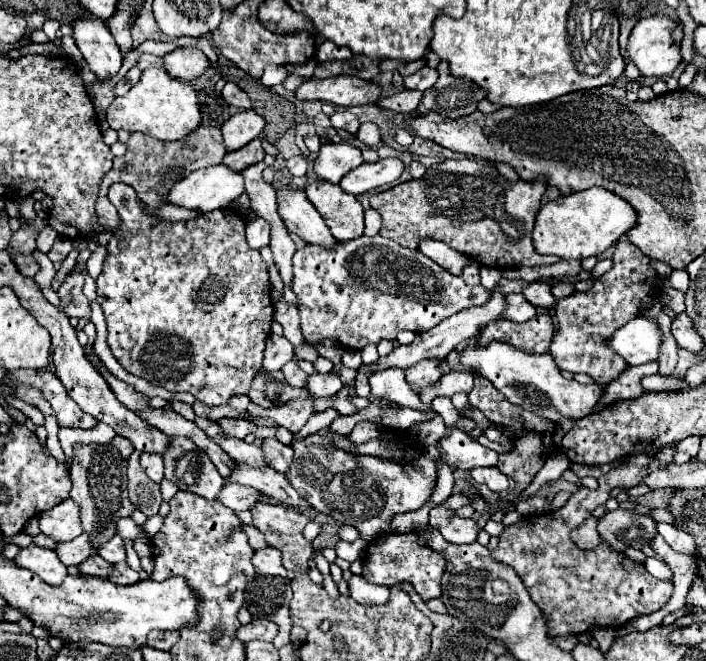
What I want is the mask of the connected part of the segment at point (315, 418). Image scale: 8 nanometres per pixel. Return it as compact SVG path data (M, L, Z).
M327 409L327 411L315 413L315 415L311 415L311 419L307 421L307 425L301 429L301 433L295 435L295 437L305 437L305 435L309 435L311 431L313 431L313 433L315 433L315 431L321 431L325 425L329 425L329 423L335 421L337 417L339 417L339 411L335 411L335 409Z

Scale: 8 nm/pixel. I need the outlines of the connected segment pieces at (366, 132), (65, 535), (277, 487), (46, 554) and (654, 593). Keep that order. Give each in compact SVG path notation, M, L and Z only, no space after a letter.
M361 123L359 131L357 131L357 141L363 143L365 147L371 147L375 149L383 137L381 137L381 129L375 125L375 123Z
M67 499L53 509L39 513L39 527L41 533L55 539L57 543L75 539L79 533L83 533L79 521L79 505L73 499Z
M239 465L239 469L235 469L235 473L231 473L229 481L239 483L239 485L247 485L247 487L255 487L261 493L273 497L275 501L299 509L303 513L309 513L313 507L299 497L299 493L293 489L293 485L287 481L287 477L283 473L277 473L275 469L251 469L249 465Z
M33 543L19 551L19 555L15 557L15 563L17 567L25 567L37 573L49 585L61 585L67 577L67 567L59 561L53 549L43 549Z
M611 469L599 479L597 489L579 487L559 511L523 517L519 523L509 525L499 537L499 547L493 551L493 557L519 573L531 599L541 607L543 615L549 617L551 635L581 633L589 627L617 629L639 615L661 609L673 593L673 581L653 577L641 563L615 551L607 541L601 539L601 543L589 551L573 543L571 531L593 517L595 507L605 505L609 491L615 487L623 489L623 481L621 473Z

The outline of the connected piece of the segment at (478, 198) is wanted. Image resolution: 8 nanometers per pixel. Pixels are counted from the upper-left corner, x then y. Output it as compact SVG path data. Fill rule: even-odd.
M447 159L443 163L431 165L421 179L411 179L407 183L395 185L383 193L371 195L371 207L377 209L383 217L381 235L397 241L403 247L413 251L419 249L423 239L439 239L453 247L455 251L467 255L479 265L495 267L495 269L513 269L513 267L535 267L535 265L551 265L561 261L559 257L539 255L531 243L531 229L535 223L535 215L541 207L541 195L545 193L545 179L539 181L519 181L509 183L493 163L477 161L477 159Z

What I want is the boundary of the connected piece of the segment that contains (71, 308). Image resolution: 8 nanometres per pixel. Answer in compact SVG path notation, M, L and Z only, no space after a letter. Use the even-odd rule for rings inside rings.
M75 267L65 281L61 283L57 295L61 299L61 307L69 317L87 317L91 319L91 307L87 297L83 295L83 285L85 285L85 277L87 271L81 271L79 267Z

